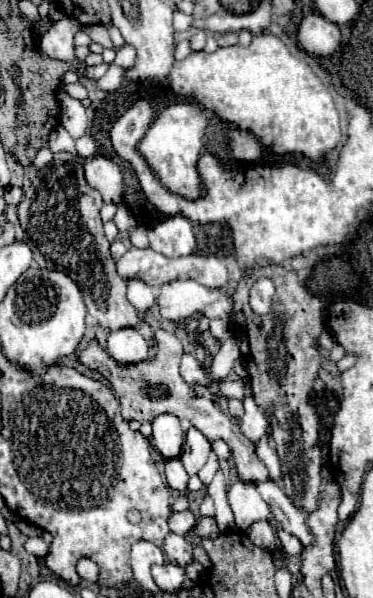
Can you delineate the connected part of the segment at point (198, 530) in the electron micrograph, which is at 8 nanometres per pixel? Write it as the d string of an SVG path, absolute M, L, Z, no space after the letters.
M201 517L193 533L195 533L197 537L209 537L209 539L215 539L221 531L219 531L219 527L217 527L217 523L215 523L213 517Z

